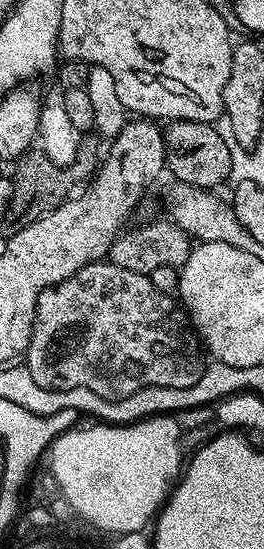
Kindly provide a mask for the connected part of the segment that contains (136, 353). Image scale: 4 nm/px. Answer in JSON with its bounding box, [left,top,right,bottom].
[27,261,207,399]

